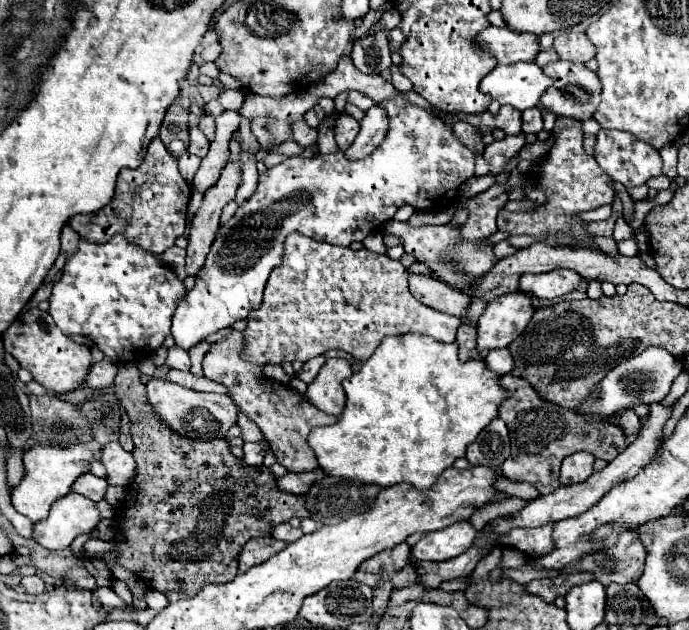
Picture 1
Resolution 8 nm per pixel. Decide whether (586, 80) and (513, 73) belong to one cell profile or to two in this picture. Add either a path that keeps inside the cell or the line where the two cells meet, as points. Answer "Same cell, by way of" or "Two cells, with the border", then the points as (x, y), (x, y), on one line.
Two cells, with the border (540, 107), (541, 96), (547, 91), (547, 88), (552, 86), (552, 78), (549, 78), (543, 72), (542, 67)

